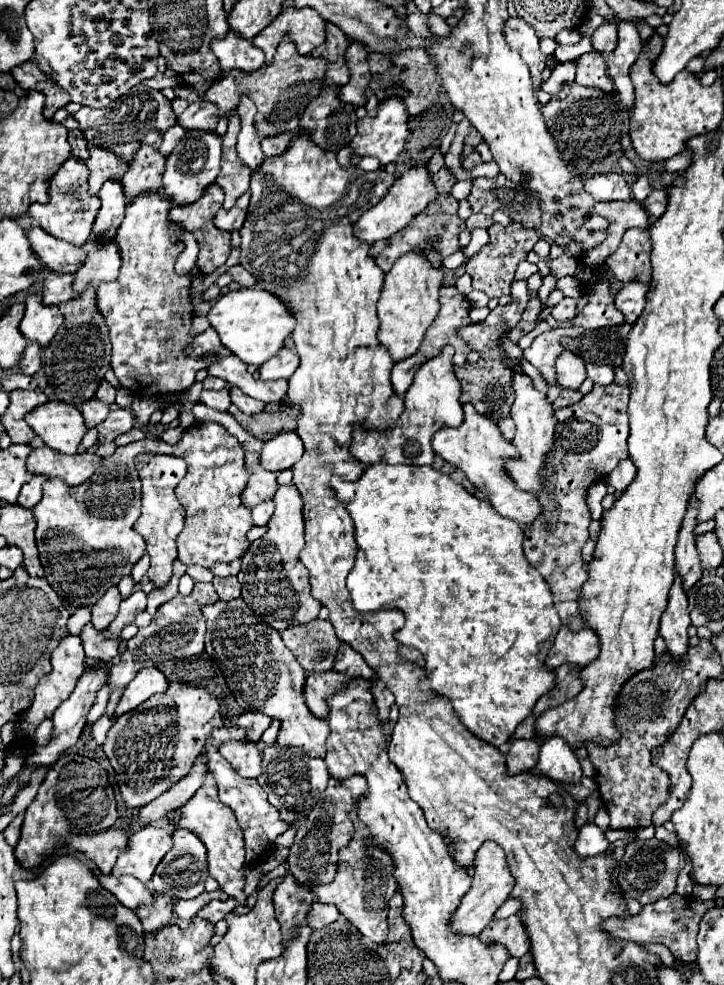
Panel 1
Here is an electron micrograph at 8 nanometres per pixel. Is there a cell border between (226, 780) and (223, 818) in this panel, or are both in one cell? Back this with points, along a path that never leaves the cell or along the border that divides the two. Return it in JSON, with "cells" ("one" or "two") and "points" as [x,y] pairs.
{"cells":"two","points":[[207,767],[213,772],[221,803],[232,809],[237,823],[243,832],[246,851],[246,866],[244,866],[244,870],[247,871]]}

